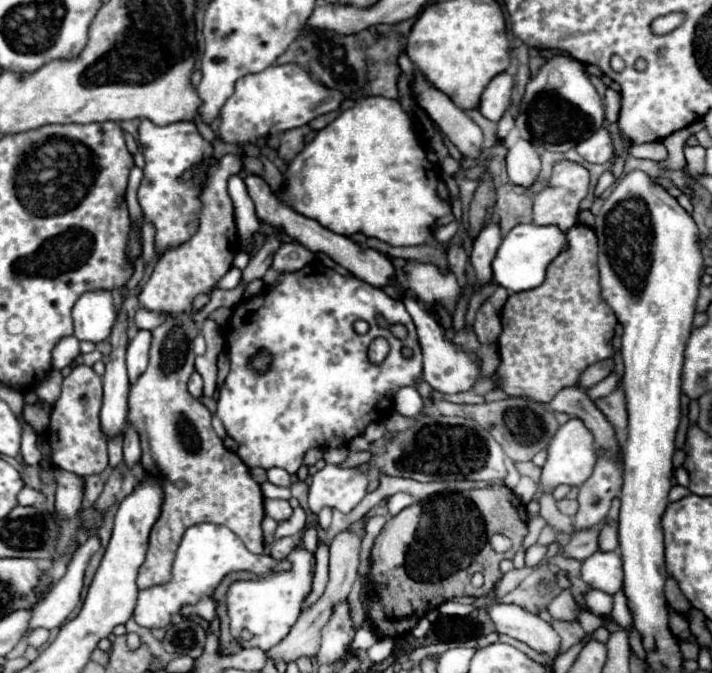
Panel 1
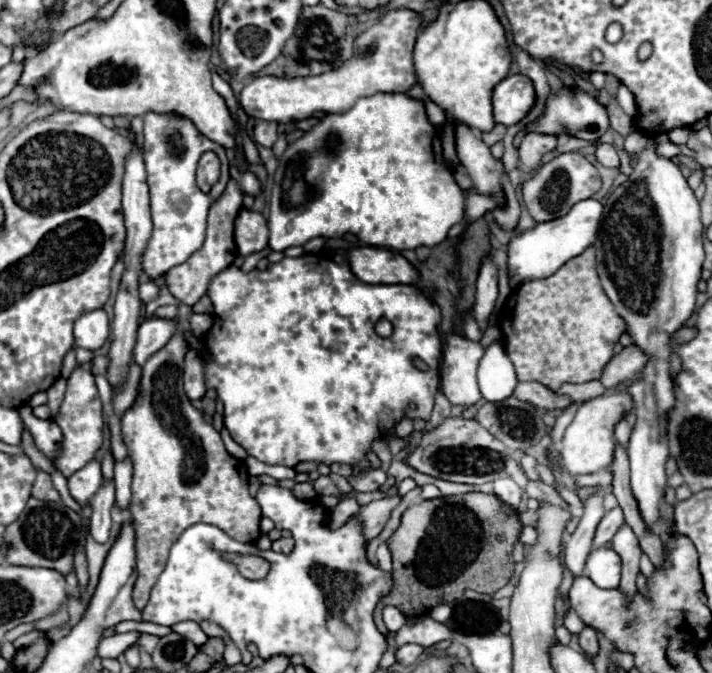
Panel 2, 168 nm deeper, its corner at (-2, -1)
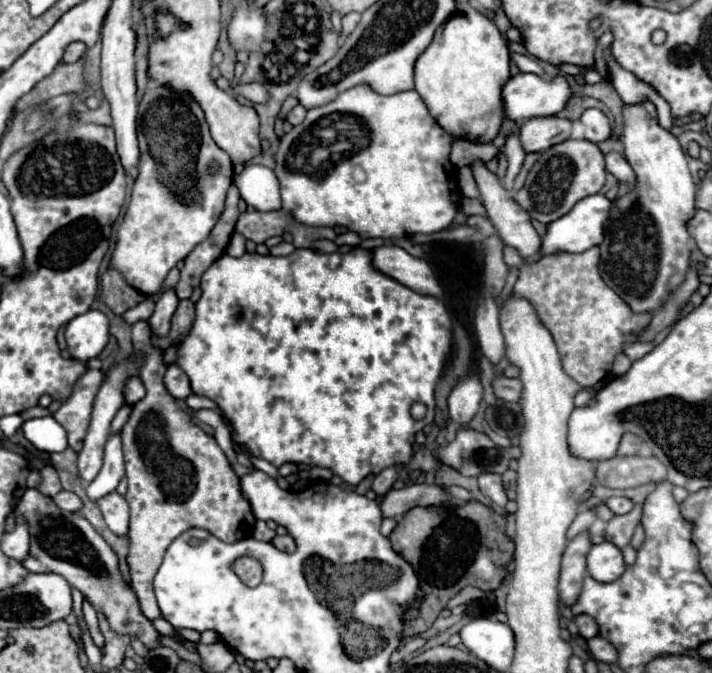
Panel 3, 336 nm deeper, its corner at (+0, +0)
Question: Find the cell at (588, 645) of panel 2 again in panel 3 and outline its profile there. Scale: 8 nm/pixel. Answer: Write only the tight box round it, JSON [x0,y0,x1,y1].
[575,615,597,639]

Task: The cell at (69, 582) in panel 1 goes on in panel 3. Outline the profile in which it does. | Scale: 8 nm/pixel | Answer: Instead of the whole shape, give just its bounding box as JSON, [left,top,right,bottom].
[87,433,125,501]

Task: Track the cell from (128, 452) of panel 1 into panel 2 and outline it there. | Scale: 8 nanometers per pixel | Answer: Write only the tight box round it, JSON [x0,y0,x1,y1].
[115,456,133,508]

